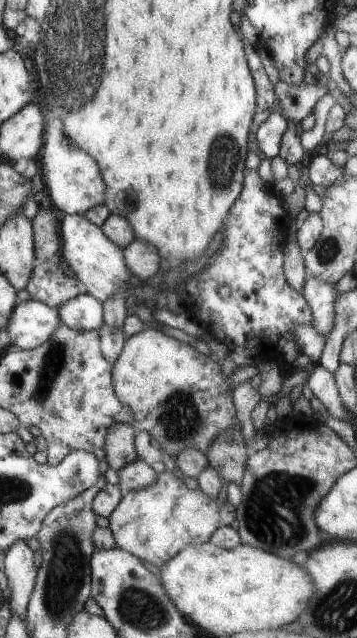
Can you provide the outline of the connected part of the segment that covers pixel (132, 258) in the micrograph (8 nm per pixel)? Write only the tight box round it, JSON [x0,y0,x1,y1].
[124,238,160,282]

